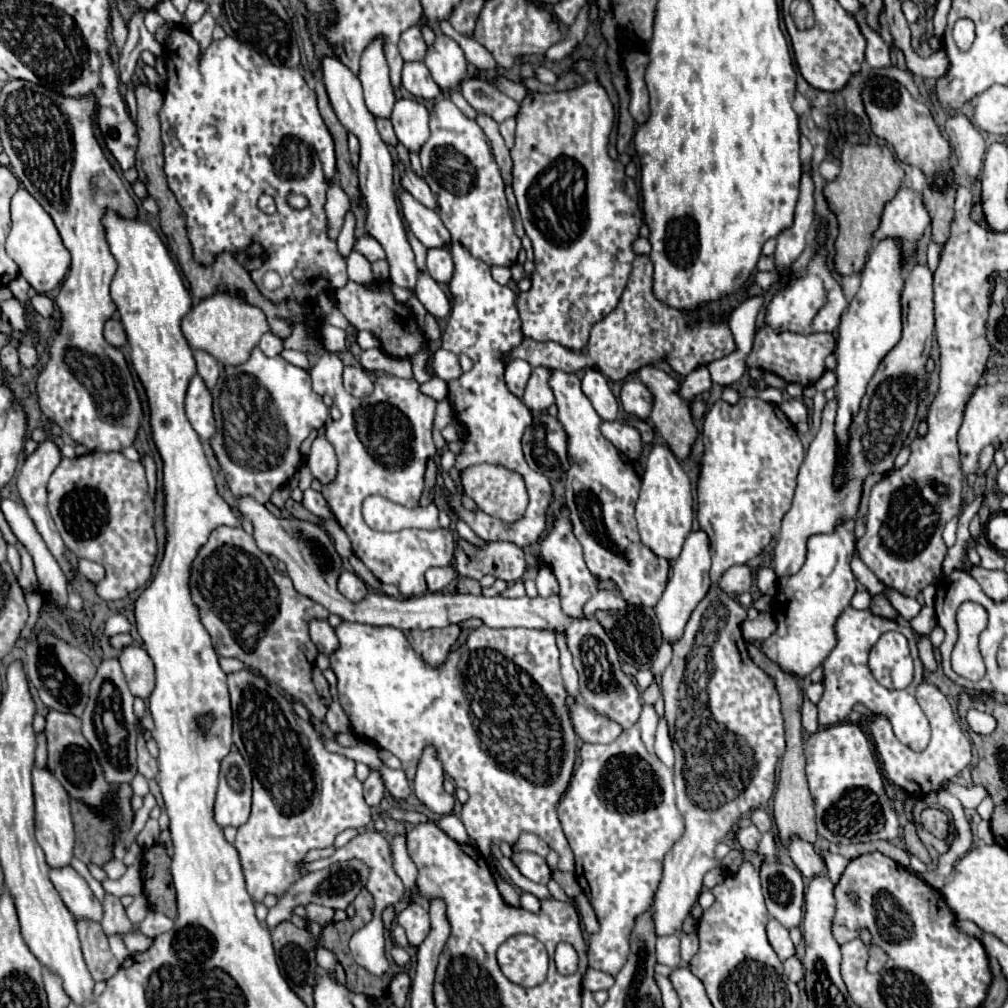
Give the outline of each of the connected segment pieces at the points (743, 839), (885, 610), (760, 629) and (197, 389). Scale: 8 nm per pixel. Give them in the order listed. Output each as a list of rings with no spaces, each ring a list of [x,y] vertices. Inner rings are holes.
[[[751,824],[749,828],[743,828],[741,832],[739,832],[739,844],[741,844],[741,848],[743,850],[749,850],[749,852],[755,852],[757,850],[757,844],[759,844],[759,840],[761,840],[761,832]]]
[[[879,594],[879,596],[873,598],[873,602],[871,602],[871,612],[877,614],[877,616],[881,616],[881,618],[889,618],[889,620],[895,620],[895,618],[899,616],[899,614],[893,610],[893,606],[887,602],[885,594]]]
[[[759,612],[759,616],[755,620],[745,620],[741,624],[745,642],[763,642],[773,634],[775,628],[777,628],[777,624],[775,624],[771,612]]]
[[[193,376],[187,388],[185,396],[185,412],[189,422],[193,424],[193,430],[205,438],[211,440],[213,434],[217,432],[213,410],[211,410],[211,396],[199,376]]]

